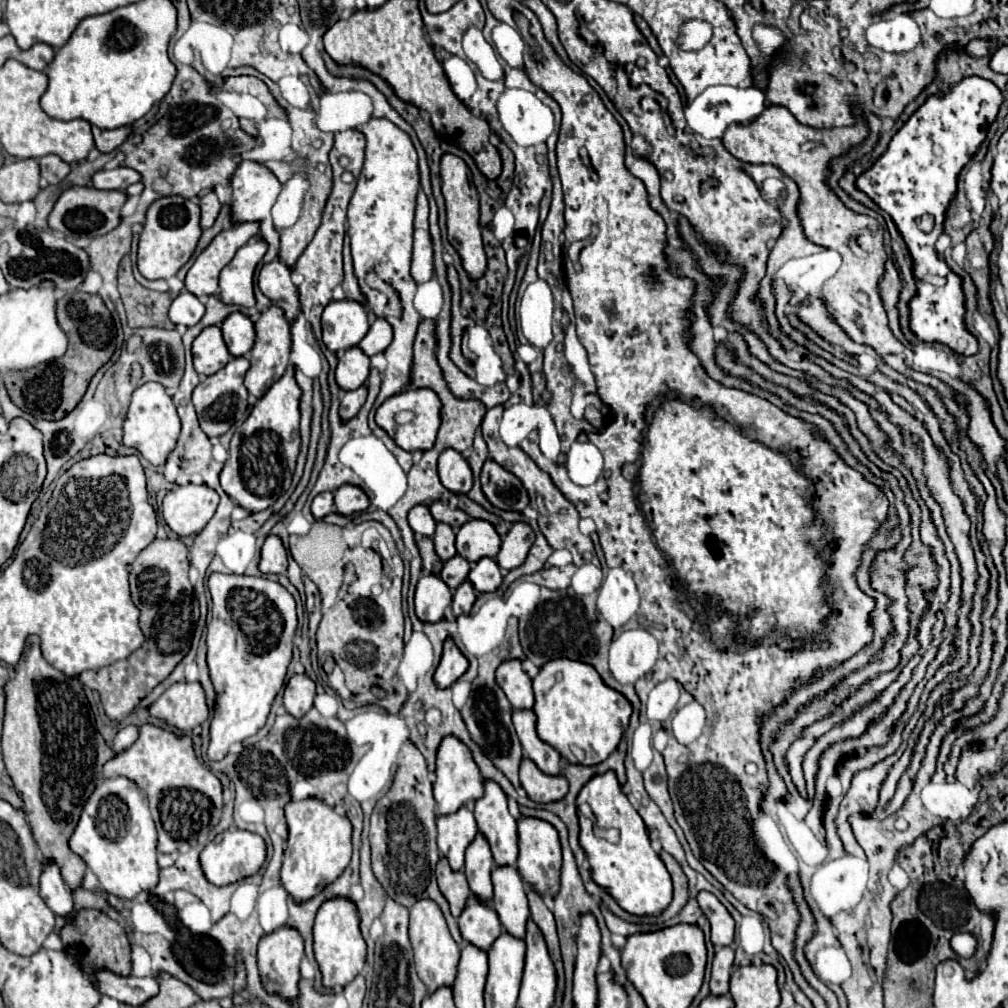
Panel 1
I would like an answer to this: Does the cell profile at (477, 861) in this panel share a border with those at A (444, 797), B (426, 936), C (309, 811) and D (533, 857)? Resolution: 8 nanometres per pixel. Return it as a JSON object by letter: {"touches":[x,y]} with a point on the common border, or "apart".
{"A":"apart","B":"apart","C":"apart","D":"apart"}

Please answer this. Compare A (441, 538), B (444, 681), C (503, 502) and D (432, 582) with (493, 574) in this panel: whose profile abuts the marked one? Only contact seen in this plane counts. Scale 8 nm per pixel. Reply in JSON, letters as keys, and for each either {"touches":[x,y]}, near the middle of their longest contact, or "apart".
{"A":"apart","B":"apart","C":"apart","D":"apart"}

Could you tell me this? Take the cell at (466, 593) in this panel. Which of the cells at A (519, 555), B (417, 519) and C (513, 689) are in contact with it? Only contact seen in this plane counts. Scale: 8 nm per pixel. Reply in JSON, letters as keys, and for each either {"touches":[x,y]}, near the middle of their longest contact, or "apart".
{"A":"apart","B":"apart","C":"apart"}

